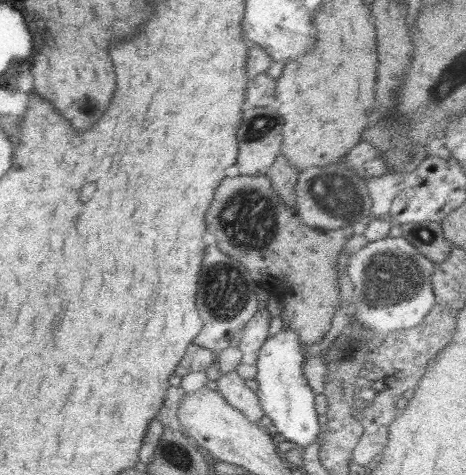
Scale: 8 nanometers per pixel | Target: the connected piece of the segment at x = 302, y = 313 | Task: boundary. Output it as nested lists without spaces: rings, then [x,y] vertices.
[[[236,175],[236,177],[224,177],[218,185],[218,191],[214,195],[214,203],[210,205],[206,213],[206,225],[208,231],[216,237],[216,245],[222,253],[236,258],[246,267],[254,282],[262,285],[262,280],[274,277],[281,281],[284,287],[284,311],[279,316],[283,321],[283,327],[294,330],[304,348],[316,345],[330,331],[332,319],[340,310],[341,296],[338,287],[339,274],[337,264],[340,252],[346,243],[342,228],[334,231],[332,235],[325,230],[306,225],[299,214],[288,205],[282,203],[282,198],[276,195],[269,177],[257,175]]]

